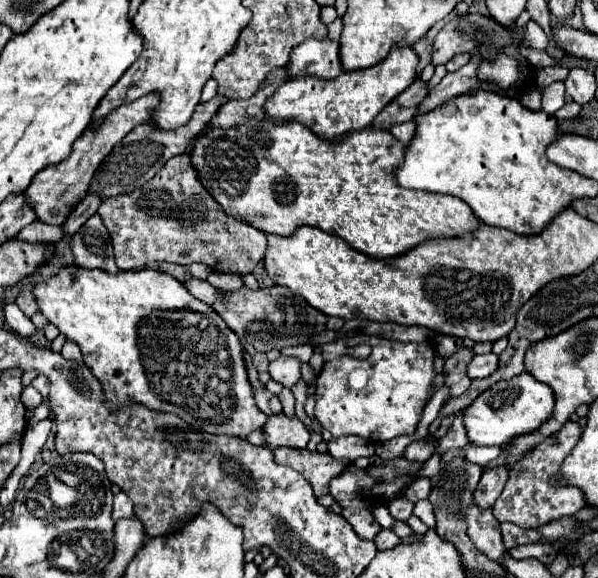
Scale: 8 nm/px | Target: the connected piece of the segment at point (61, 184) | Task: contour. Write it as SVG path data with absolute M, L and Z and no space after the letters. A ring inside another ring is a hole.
M150 93L146 97L140 97L138 101L126 103L122 107L118 107L116 111L112 111L102 125L98 125L96 129L88 127L82 137L72 145L72 153L58 165L50 165L46 169L42 169L34 181L30 183L30 187L26 189L26 203L34 209L36 219L48 225L62 225L66 221L66 217L72 213L72 209L76 207L76 203L80 203L92 183L92 177L98 169L98 165L102 163L102 159L112 151L112 147L124 139L124 135L128 135L136 125L146 123L146 119L152 113L152 107L158 105L158 95Z

